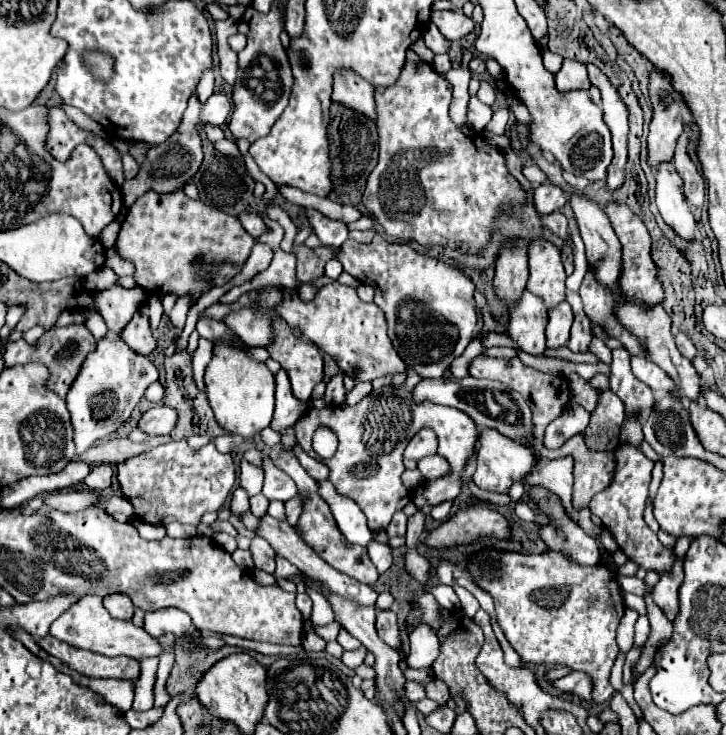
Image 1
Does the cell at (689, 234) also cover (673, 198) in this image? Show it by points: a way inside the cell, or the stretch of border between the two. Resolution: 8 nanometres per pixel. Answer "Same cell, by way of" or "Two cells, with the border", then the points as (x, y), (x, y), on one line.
Same cell, by way of (679, 216)

